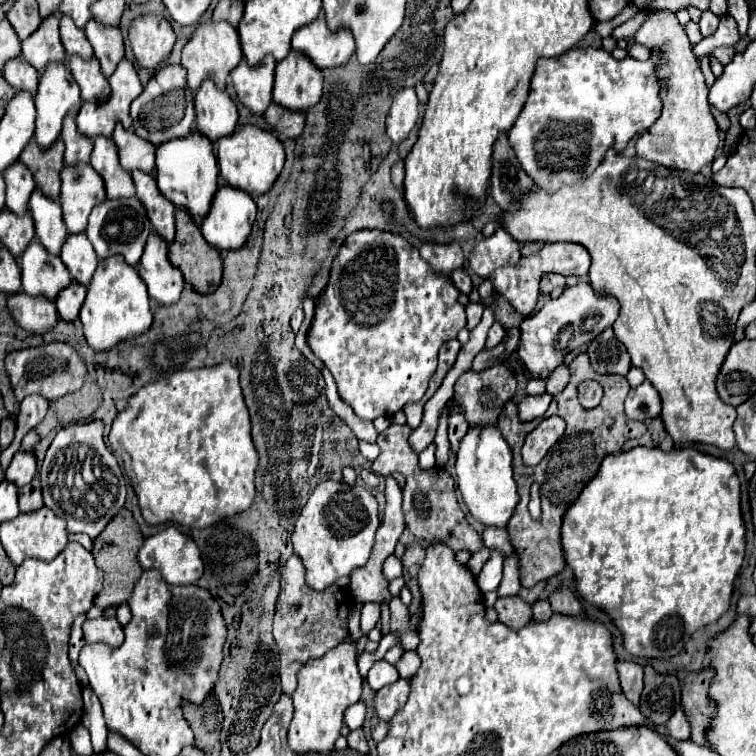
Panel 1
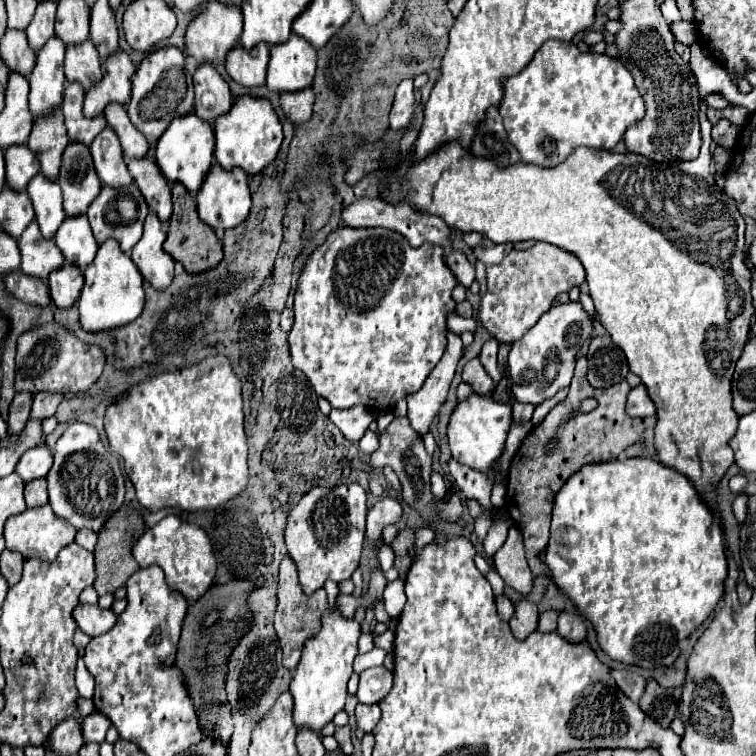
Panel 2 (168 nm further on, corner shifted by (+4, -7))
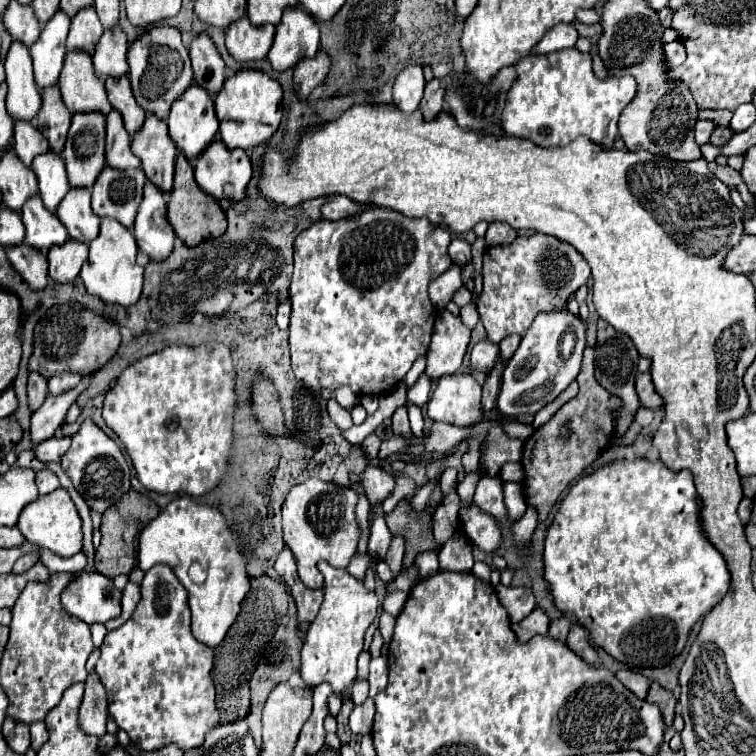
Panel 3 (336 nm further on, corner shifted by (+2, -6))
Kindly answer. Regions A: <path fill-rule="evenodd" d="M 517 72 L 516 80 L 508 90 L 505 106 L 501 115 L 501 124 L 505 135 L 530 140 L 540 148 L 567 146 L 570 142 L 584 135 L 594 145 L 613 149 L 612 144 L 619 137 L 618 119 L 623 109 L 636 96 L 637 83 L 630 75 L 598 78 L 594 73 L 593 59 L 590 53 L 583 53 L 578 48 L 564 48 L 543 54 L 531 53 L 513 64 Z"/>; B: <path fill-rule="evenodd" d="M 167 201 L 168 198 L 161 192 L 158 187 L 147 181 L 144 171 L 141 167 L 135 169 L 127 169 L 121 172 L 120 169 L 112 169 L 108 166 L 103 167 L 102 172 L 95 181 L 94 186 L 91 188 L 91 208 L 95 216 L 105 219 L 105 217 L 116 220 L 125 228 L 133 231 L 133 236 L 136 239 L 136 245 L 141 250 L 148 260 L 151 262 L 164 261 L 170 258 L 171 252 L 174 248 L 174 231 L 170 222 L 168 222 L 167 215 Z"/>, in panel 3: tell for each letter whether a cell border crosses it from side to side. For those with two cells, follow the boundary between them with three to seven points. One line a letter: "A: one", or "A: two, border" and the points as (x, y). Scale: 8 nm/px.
A: one
B: two, border (146, 180), (142, 190), (142, 198), (135, 213), (133, 230)

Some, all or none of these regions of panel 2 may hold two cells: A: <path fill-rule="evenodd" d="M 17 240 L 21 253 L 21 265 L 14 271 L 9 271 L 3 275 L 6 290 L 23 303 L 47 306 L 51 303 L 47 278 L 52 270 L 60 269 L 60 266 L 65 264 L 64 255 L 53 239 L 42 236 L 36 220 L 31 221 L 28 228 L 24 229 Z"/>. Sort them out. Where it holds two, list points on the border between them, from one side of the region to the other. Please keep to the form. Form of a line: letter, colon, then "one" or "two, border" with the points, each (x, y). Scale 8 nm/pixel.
A: two, border (21, 267), (29, 275), (46, 280)

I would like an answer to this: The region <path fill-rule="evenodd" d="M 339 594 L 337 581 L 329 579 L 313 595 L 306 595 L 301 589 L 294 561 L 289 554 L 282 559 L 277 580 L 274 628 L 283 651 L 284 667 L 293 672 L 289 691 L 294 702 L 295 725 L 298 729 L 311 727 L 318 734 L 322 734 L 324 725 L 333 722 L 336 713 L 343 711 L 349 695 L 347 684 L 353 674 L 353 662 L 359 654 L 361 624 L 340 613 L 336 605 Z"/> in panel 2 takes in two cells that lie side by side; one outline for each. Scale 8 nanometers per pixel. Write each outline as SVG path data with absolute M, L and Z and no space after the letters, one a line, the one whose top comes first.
M289 554L284 556L279 566L279 580L277 580L277 609L274 618L274 628L278 642L283 651L284 667L295 672L301 659L304 643L320 630L320 619L329 609L325 589L317 589L313 595L306 595L299 583L297 567Z
M326 580L323 589L327 593L329 609L320 619L320 630L307 639L301 653L301 659L293 672L289 691L292 694L294 708L293 719L297 728L311 727L313 731L322 734L324 725L333 722L336 713L343 711L348 680L353 674L353 662L359 654L359 637L361 624L353 619L347 619L340 613L336 605L340 589L337 581Z

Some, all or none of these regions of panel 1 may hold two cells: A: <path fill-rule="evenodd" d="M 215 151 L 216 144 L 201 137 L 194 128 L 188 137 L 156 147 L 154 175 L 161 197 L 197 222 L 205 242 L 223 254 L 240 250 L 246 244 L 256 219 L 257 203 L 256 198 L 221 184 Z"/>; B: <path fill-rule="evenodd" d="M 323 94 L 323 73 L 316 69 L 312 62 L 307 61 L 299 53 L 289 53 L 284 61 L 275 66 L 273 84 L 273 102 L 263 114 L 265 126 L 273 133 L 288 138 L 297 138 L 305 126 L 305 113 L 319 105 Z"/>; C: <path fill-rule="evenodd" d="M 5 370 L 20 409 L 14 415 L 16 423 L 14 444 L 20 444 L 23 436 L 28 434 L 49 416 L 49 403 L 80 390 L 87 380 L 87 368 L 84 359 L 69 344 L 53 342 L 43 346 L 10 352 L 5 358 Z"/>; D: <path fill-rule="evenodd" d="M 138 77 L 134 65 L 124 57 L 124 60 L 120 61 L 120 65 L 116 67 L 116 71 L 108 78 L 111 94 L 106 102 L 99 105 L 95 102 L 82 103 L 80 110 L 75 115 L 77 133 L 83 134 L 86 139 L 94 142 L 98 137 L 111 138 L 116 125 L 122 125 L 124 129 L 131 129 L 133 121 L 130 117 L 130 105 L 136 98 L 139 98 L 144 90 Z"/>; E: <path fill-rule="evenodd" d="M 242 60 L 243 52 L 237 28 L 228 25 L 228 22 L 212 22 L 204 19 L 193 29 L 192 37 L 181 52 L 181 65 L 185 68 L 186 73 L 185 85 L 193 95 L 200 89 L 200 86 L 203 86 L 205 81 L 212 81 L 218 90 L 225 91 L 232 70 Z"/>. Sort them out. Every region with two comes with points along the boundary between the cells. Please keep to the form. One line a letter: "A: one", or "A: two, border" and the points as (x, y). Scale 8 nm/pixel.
A: two, border (220, 183), (211, 201), (211, 207), (207, 216), (199, 224)
B: two, border (273, 102), (286, 110), (304, 113)
C: two, border (20, 402), (24, 397), (32, 394), (38, 394), (49, 402)
D: one
E: one

